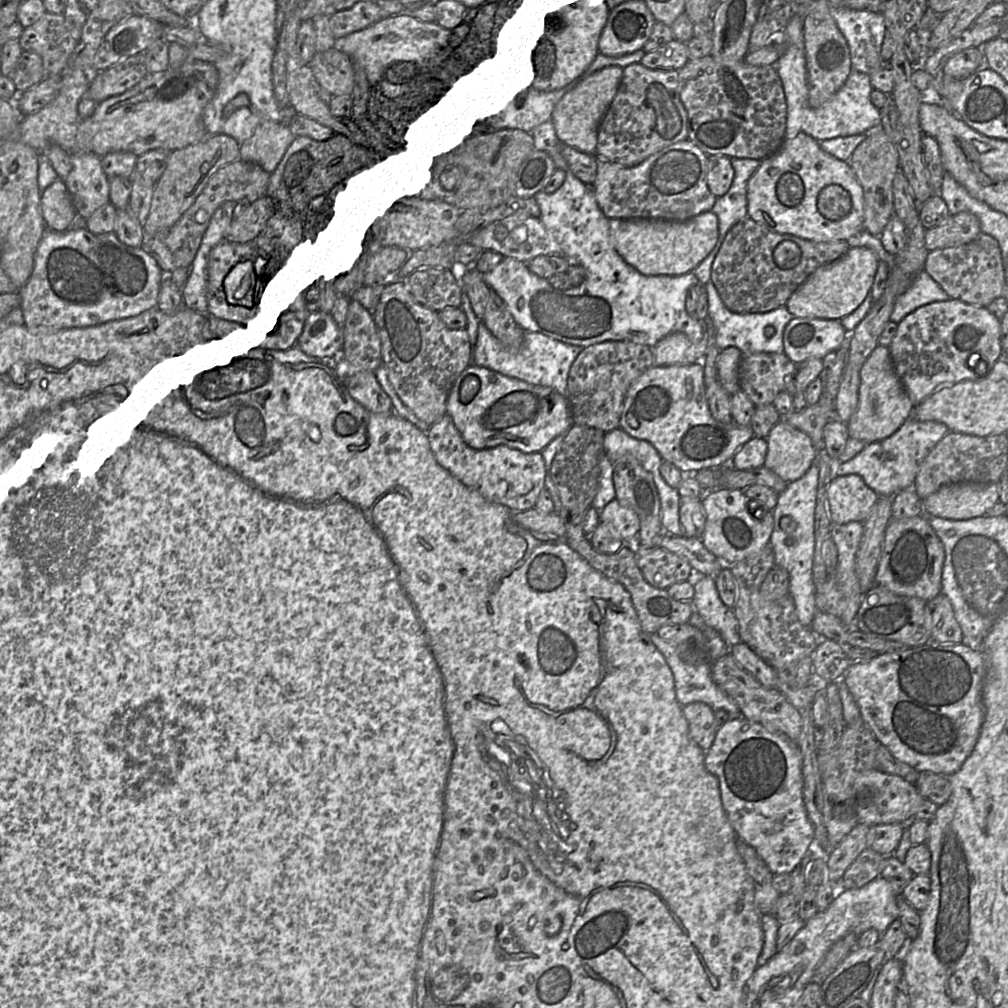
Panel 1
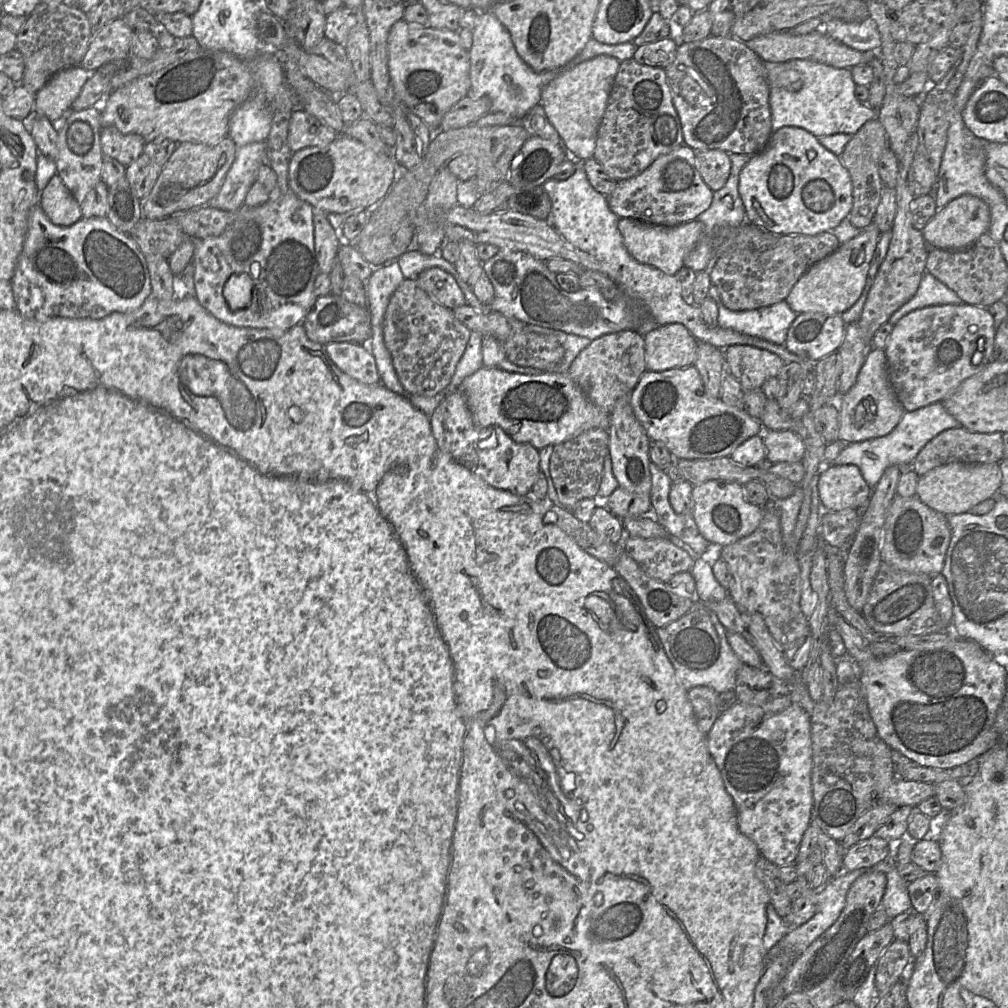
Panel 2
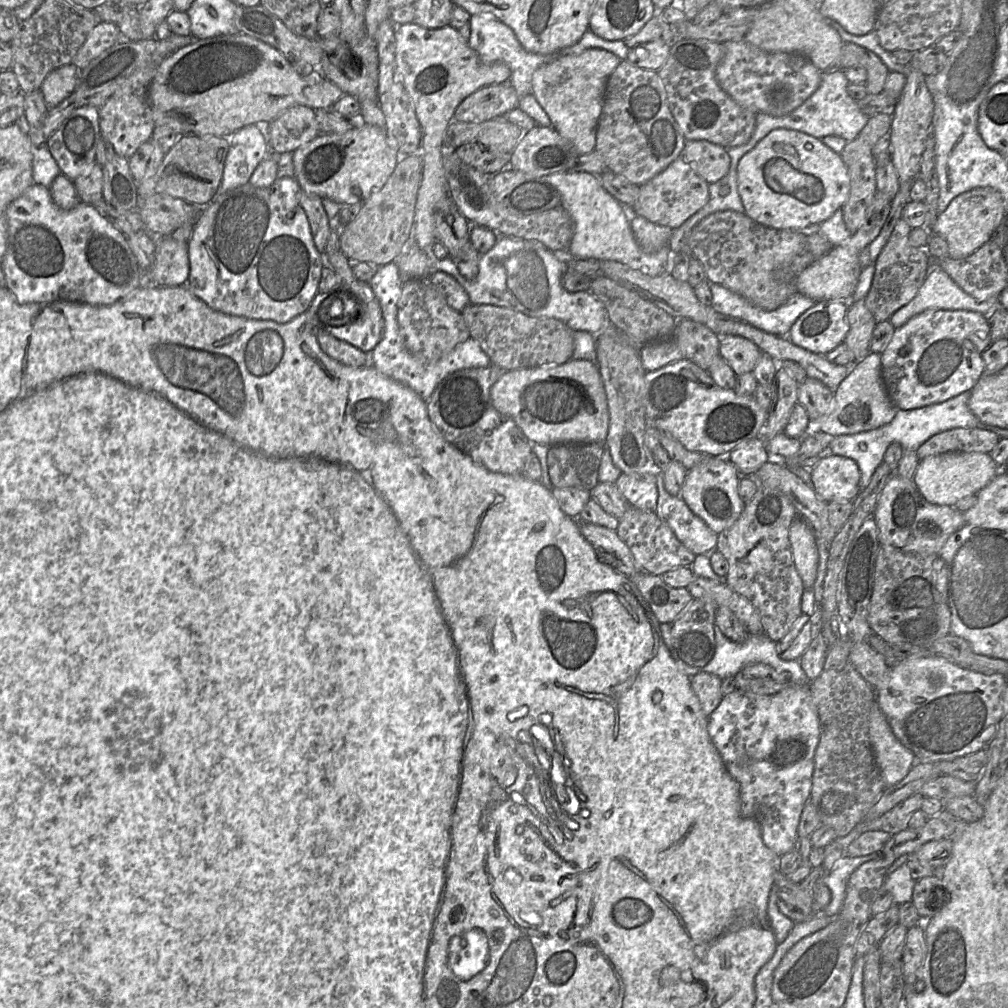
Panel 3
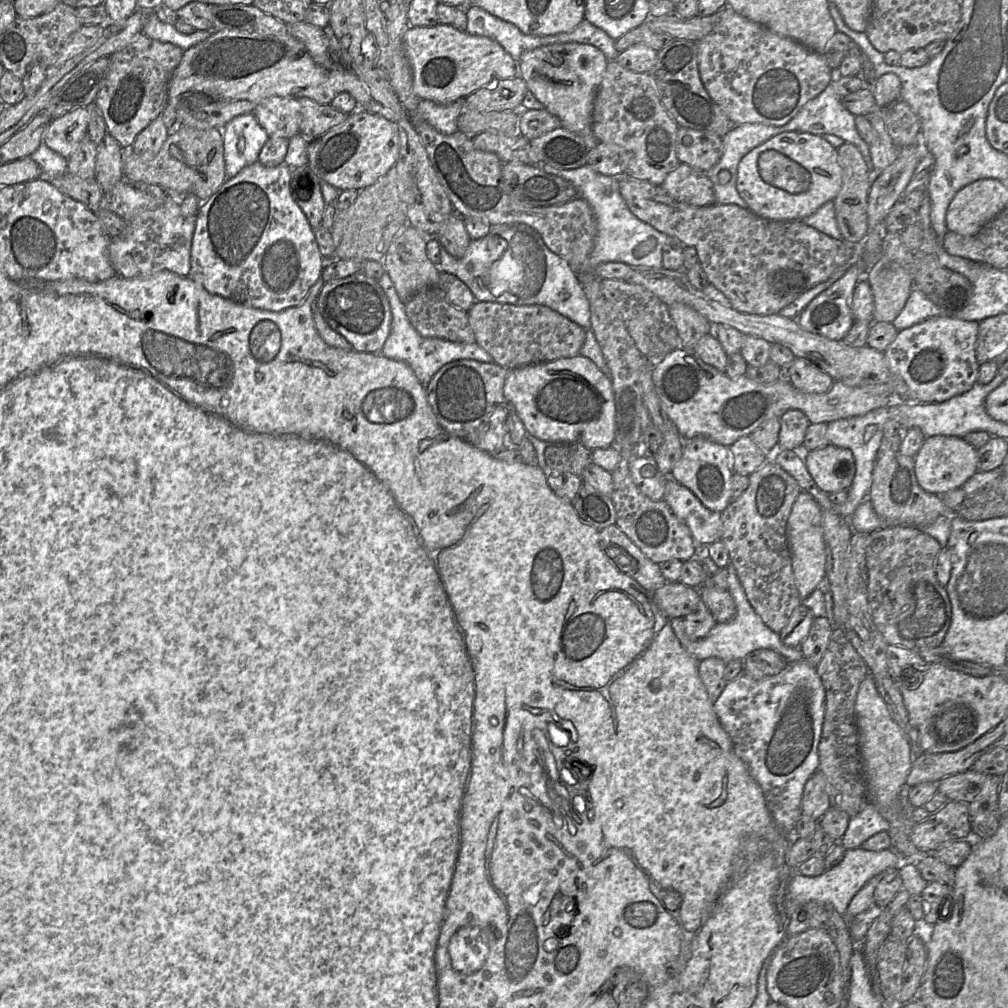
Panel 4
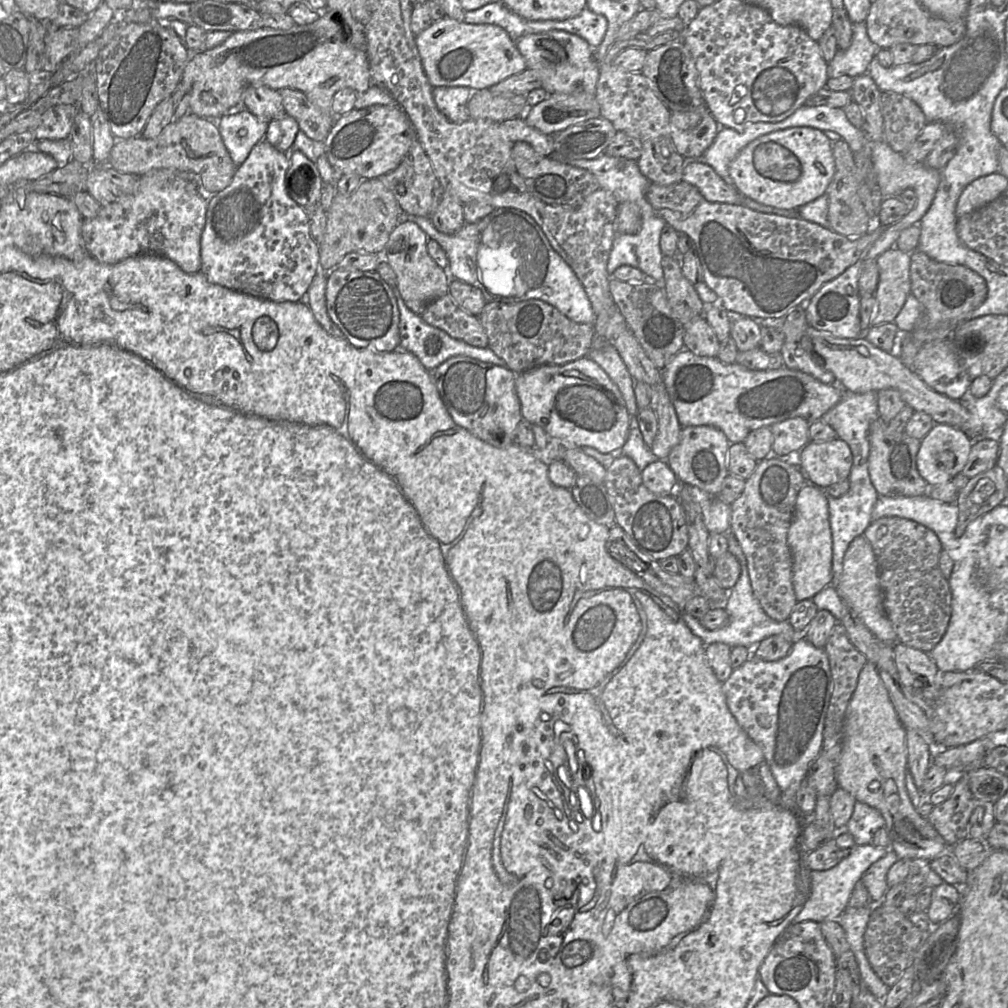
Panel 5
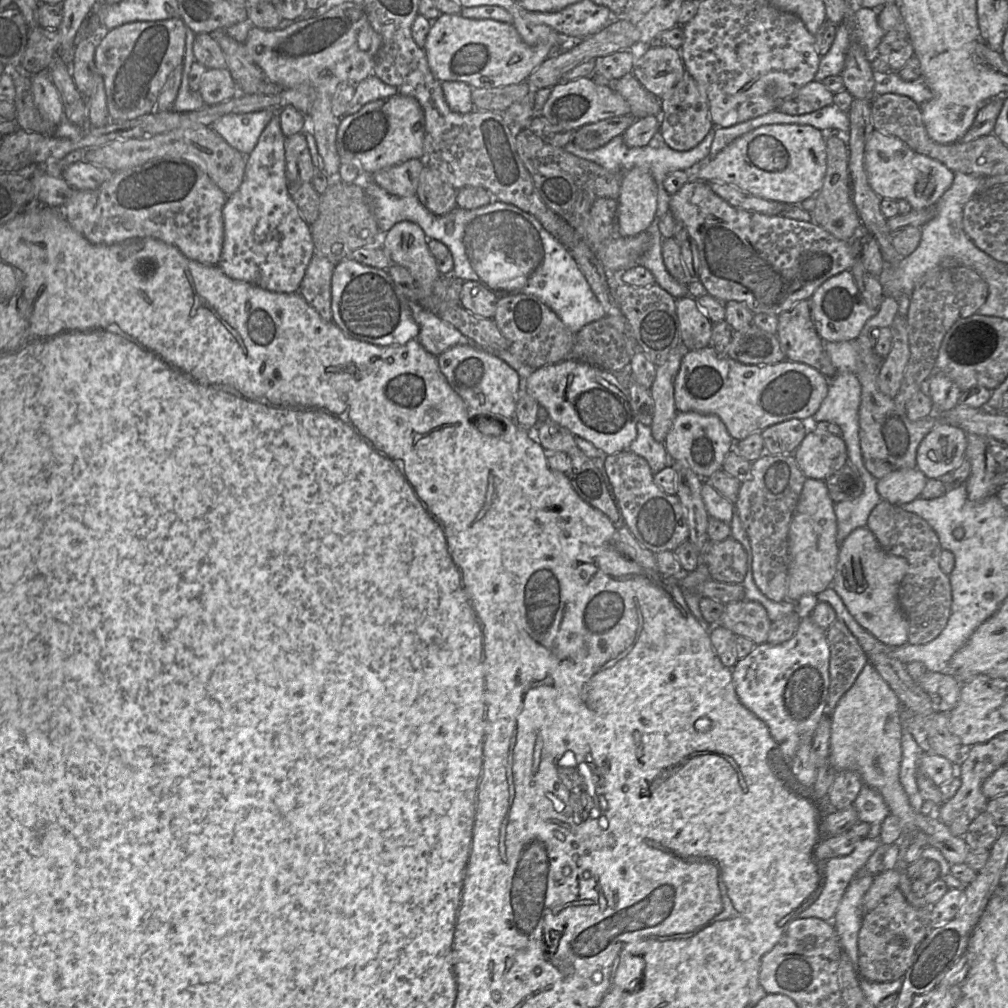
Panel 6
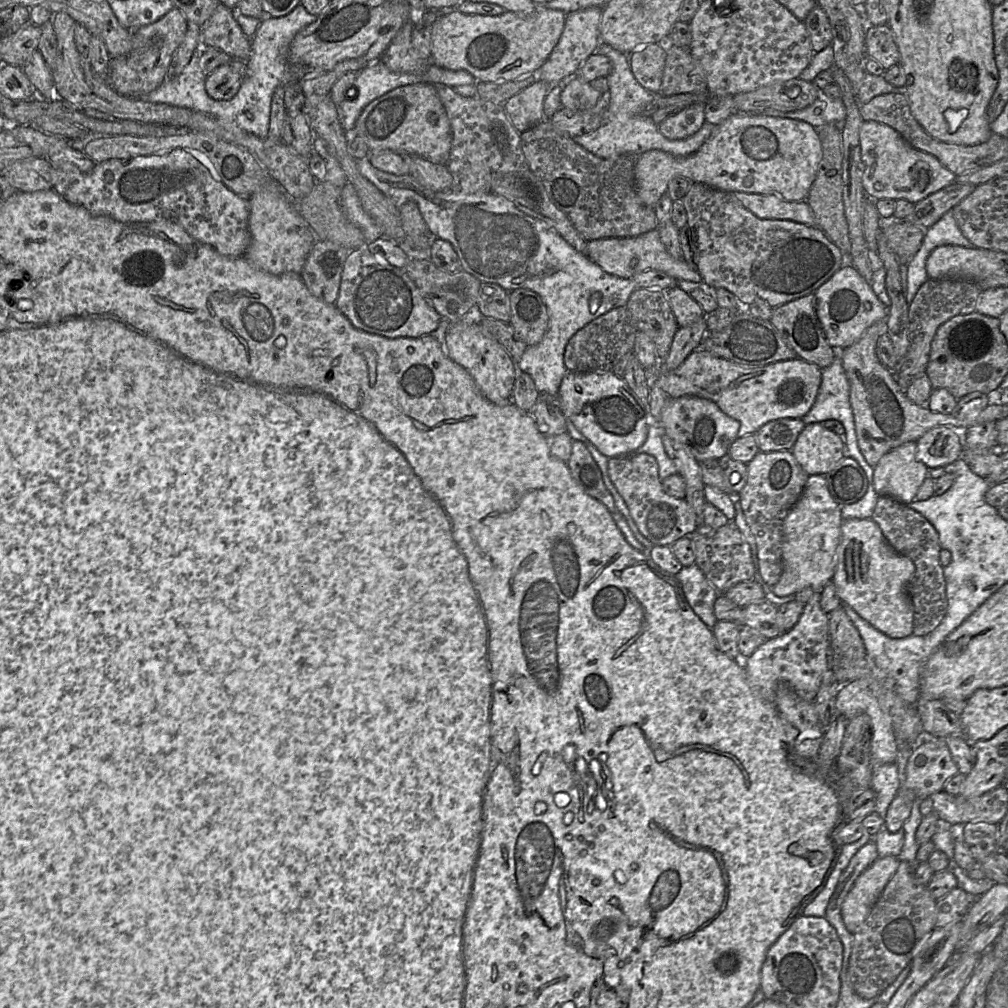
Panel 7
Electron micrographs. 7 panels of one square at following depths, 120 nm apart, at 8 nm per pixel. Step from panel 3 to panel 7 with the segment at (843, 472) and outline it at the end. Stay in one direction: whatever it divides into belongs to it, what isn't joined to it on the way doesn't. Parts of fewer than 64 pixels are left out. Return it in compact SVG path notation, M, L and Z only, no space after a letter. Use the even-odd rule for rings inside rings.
M811 423L799 434L792 454L808 476L825 475L845 456L845 443L822 423Z

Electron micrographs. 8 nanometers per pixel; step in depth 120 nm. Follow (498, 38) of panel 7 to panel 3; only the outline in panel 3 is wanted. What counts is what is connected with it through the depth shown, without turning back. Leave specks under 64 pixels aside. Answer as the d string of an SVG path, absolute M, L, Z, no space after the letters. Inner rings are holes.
M414 22L398 25L395 29L395 42L397 75L413 102L422 129L423 170L414 210L412 241L425 252L432 253L432 246L437 241L435 237L435 214L443 205L443 200L449 196L442 157L442 145L446 129L452 122L456 108L466 97L482 87L507 82L511 76L511 70L501 61L484 64L475 50L459 34L458 29L450 25L442 28L425 28Z

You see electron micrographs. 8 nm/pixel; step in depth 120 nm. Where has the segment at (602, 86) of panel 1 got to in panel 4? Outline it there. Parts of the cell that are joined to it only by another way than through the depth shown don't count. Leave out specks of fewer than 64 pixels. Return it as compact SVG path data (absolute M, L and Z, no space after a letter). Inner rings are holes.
M552 44L526 52L519 62L519 76L545 109L560 119L561 127L581 136L591 136L595 97L608 62L605 54L591 44Z

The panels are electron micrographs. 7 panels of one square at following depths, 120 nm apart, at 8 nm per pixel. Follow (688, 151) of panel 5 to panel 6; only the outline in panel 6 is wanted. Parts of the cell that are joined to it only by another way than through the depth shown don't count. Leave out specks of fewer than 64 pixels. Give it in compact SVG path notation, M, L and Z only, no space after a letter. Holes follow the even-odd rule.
M687 71L675 87L664 94L660 100L662 114L659 134L671 149L676 151L691 150L715 128L710 118L705 90Z

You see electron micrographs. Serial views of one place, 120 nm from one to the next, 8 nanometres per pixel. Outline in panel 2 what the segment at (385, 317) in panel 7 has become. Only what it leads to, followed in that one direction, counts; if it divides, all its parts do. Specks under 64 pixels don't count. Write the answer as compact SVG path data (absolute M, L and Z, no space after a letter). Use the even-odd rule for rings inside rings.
M331 293L317 297L312 308L302 322L307 337L325 346L332 342L350 342L367 345L371 339L371 317L367 307L348 302L341 295Z

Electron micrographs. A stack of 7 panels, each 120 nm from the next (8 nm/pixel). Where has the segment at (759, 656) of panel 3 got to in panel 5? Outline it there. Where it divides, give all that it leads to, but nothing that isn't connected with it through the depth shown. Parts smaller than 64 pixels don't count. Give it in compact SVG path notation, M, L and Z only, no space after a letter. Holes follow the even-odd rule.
M741 564L740 568L740 576L736 584L728 592L728 601L724 608L728 614L727 624L717 630L708 630L700 624L697 618L682 612L683 620L692 633L698 636L706 646L715 642L727 644L731 648L735 646L744 646L749 649L750 655L757 649L759 642L769 636L782 635L786 640L792 643L803 636L803 633L798 633L794 630L788 619L781 622L775 621L765 613L753 594L748 568L742 569Z

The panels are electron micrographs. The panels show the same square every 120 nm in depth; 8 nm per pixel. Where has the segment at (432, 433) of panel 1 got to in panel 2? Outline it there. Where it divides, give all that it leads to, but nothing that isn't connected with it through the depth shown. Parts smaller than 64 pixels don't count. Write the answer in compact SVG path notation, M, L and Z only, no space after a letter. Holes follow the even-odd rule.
M447 390L444 399L429 417L430 426L439 448L454 461L463 465L494 488L509 491L518 496L527 495L540 471L539 451L529 443L517 443L499 426L477 425L468 408L465 394L459 390Z

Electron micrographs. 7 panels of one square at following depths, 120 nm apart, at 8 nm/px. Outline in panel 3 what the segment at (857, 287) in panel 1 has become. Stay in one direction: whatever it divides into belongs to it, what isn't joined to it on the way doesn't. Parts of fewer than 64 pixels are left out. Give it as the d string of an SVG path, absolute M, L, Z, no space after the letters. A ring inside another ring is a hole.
M877 190L866 210L865 218L856 232L838 246L805 268L796 279L795 292L815 302L824 300L850 301L855 291L862 267L859 261L861 251L880 233L890 211L891 199Z

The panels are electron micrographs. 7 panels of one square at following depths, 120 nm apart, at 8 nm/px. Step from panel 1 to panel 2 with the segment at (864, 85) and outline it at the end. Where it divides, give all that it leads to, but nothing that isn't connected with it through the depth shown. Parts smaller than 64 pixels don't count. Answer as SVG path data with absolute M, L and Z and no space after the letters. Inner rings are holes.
M807 59L787 61L798 71L803 87L797 92L784 88L771 88L770 109L773 133L782 127L802 128L817 138L834 134L853 136L868 121L876 117L876 111L868 103L861 103L855 96L856 84L851 69L834 68Z

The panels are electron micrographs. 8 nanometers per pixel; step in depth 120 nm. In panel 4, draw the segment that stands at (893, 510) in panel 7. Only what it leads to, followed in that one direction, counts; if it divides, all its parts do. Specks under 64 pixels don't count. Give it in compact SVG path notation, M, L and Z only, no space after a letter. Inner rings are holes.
M911 525L887 526L869 533L869 542L867 546L868 602L874 623L888 644L904 647L915 652L942 645L951 623L952 608L946 586L941 585L936 576L936 558L941 548L942 547L935 538Z

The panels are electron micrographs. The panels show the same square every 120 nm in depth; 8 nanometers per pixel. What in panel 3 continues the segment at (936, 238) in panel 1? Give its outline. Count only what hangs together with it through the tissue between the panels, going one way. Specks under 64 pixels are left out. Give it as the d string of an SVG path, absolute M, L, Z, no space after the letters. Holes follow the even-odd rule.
M977 187L956 196L947 208L937 215L931 232L945 239L950 258L962 259L989 241L1004 221L1005 205L1001 193L991 187Z

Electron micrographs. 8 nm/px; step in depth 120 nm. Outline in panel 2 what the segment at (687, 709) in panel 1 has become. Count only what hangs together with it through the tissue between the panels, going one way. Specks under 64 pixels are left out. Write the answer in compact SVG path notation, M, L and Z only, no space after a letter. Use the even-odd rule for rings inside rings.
M695 686L687 691L699 730L707 735L719 716L716 704L717 693L707 686Z

